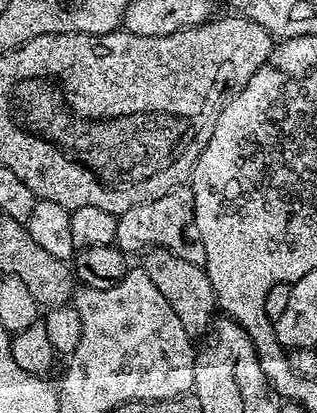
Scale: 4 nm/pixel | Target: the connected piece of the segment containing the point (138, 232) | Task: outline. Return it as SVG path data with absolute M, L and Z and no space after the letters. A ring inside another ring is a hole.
M189 184L177 185L172 191L168 191L168 195L160 195L160 199L152 199L148 203L140 203L136 207L132 207L128 211L120 214L118 217L118 226L116 227L116 244L127 255L133 255L134 252L137 254L147 247L161 247L163 249L169 249L177 257L184 257L187 261L195 261L197 265L205 266L206 256L204 255L202 242L197 239L191 239L189 241L185 237L186 229L188 233L193 220L194 200L192 199L190 186Z

